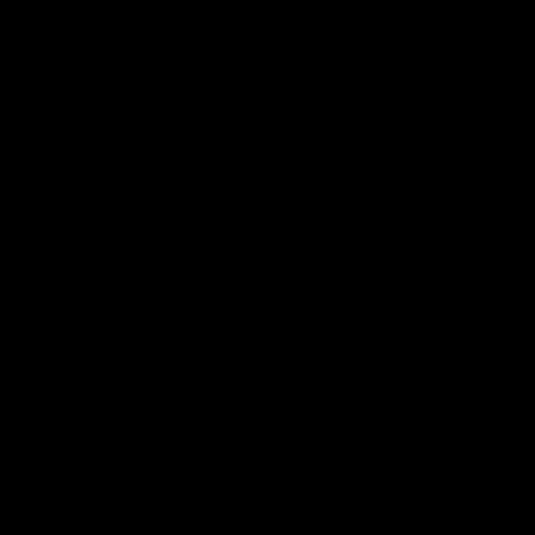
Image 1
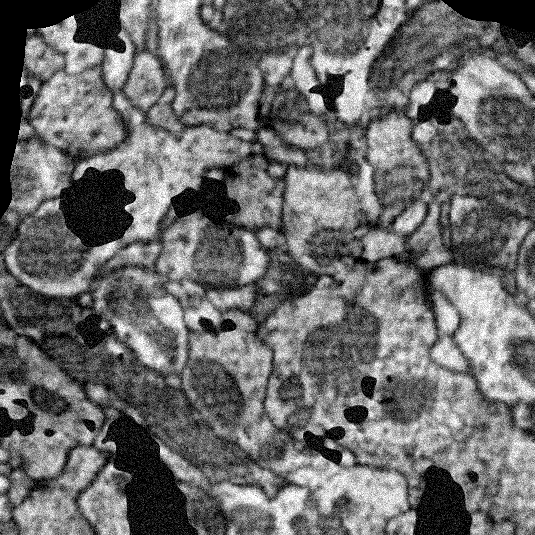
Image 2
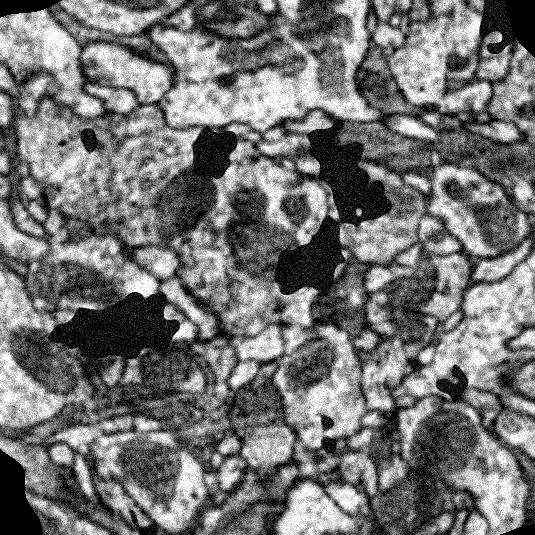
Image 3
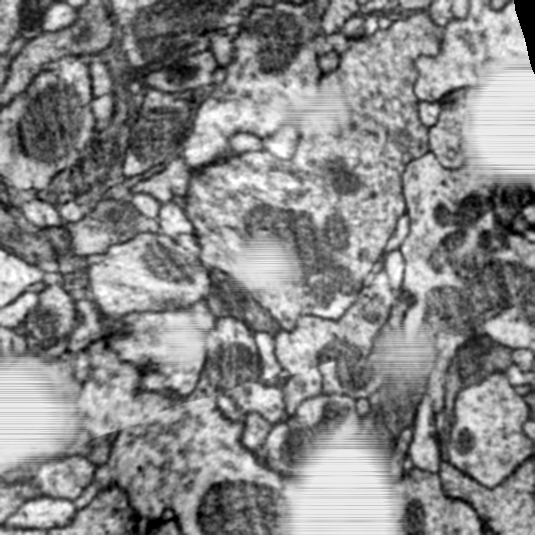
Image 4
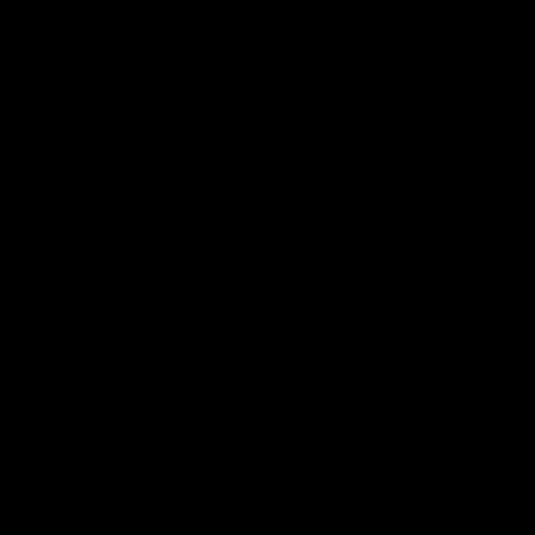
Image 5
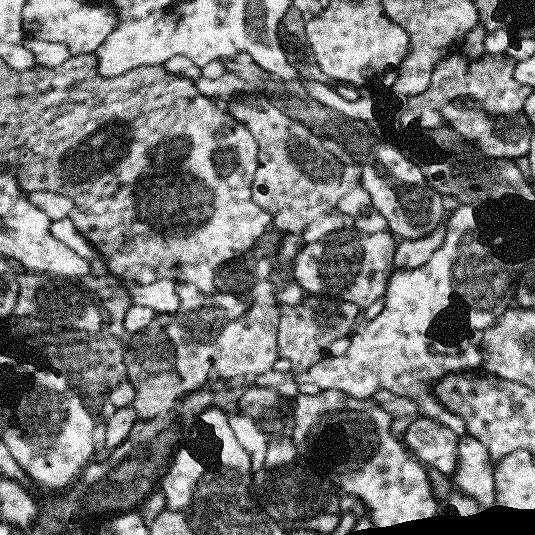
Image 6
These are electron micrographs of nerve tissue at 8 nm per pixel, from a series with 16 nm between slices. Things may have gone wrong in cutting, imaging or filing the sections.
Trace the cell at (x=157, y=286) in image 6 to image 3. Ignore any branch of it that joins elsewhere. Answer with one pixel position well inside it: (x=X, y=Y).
(x=267, y=346)

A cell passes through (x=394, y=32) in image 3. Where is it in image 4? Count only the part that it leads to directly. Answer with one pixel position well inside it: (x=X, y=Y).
(x=523, y=358)

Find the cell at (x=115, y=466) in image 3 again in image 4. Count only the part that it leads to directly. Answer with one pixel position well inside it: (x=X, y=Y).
(x=44, y=131)

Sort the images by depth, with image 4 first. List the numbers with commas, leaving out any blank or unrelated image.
4, 2, 6, 3

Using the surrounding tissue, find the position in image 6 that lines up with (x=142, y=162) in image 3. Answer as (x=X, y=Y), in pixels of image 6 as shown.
(x=58, y=115)

